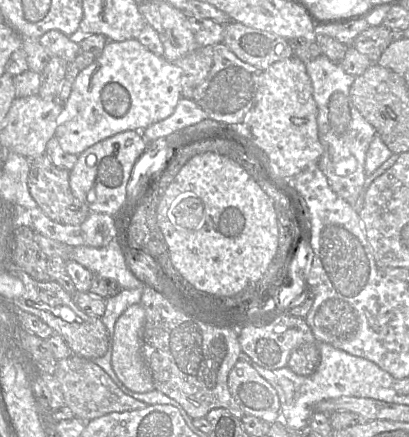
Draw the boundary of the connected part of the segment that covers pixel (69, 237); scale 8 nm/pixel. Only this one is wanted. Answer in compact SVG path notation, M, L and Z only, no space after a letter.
M39 207L30 210L31 227L52 240L69 246L107 246L116 236L114 215L91 212L80 225L62 225L52 221Z

